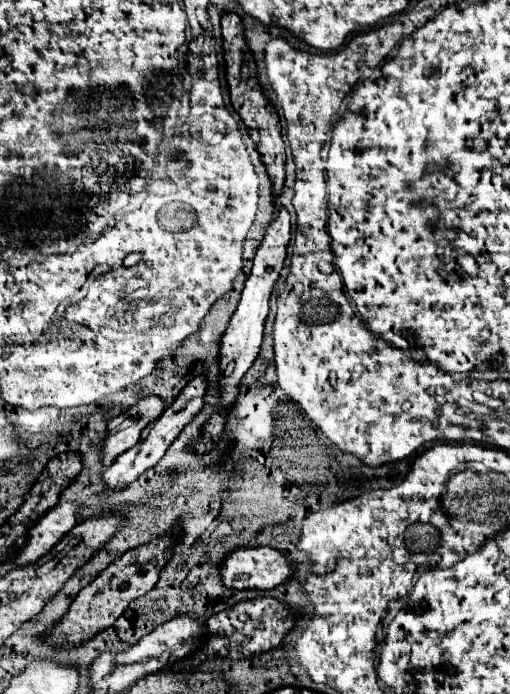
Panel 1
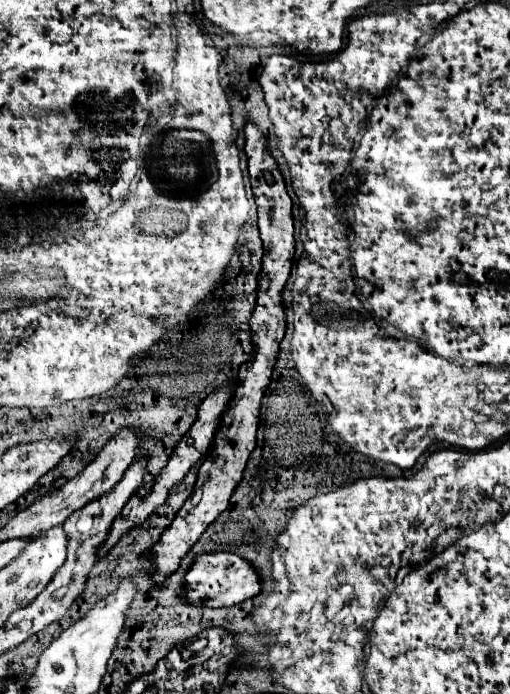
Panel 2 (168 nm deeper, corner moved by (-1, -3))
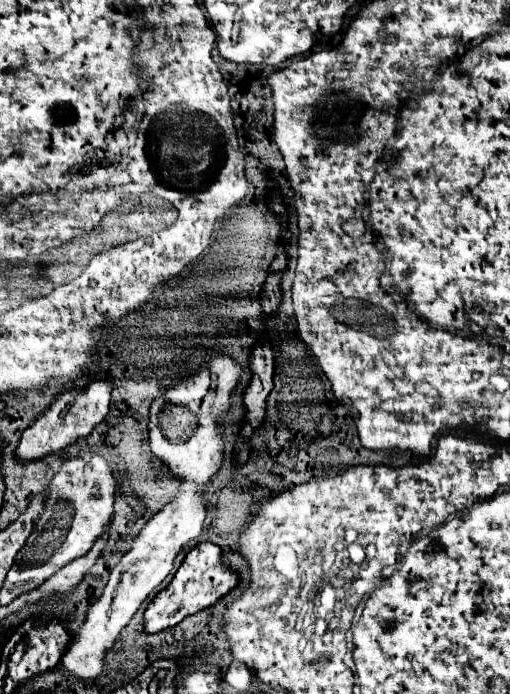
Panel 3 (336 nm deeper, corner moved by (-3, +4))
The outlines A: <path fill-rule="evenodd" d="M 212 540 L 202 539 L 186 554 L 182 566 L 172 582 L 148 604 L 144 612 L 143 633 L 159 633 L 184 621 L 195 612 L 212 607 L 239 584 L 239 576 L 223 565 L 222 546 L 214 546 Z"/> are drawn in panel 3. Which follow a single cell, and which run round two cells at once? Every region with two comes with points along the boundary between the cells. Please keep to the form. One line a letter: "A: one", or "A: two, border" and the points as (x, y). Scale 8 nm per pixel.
A: one

